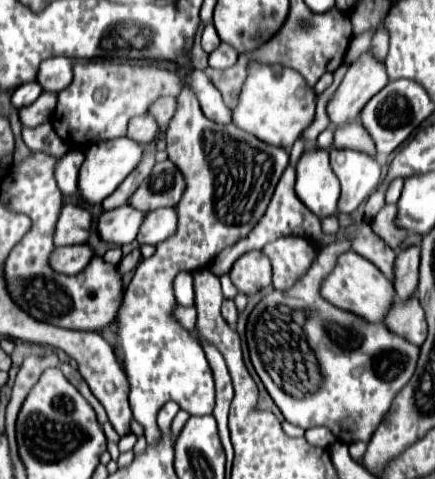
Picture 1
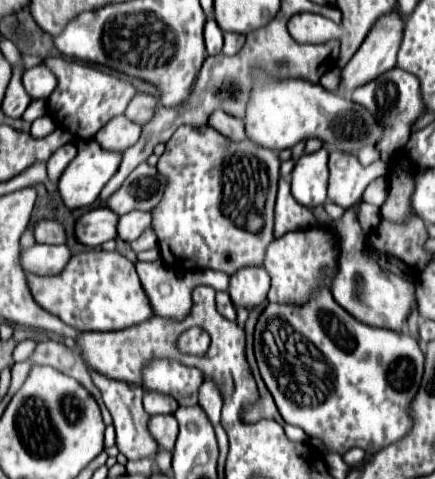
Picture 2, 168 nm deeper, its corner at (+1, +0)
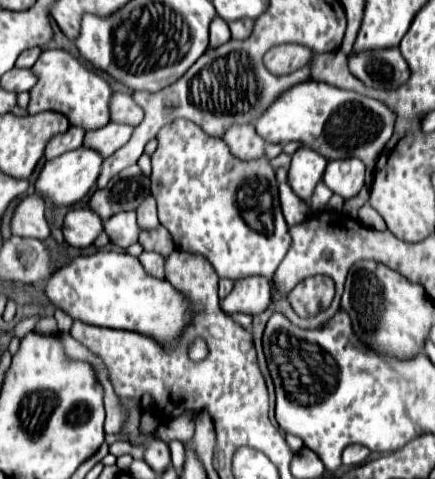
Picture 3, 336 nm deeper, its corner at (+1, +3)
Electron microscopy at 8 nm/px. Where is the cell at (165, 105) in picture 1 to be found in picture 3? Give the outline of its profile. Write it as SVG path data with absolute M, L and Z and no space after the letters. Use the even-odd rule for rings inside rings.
M115 92L111 100L111 122L137 126L141 124L141 120L143 120L143 110L139 104L135 104L133 96L125 92Z

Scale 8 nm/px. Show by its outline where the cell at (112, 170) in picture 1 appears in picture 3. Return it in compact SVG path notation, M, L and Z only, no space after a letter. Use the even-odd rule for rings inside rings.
M81 146L75 152L67 152L55 160L51 160L51 164L45 164L35 186L55 206L59 206L59 208L71 206L71 204L83 200L89 194L89 190L97 184L97 178L101 174L101 164L103 164L103 156L97 150Z

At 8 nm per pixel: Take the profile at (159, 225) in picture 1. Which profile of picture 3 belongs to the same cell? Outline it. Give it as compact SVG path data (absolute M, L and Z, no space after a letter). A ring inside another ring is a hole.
M119 212L105 220L105 232L111 238L111 242L119 248L129 248L137 242L139 226L137 226L137 214L135 212Z

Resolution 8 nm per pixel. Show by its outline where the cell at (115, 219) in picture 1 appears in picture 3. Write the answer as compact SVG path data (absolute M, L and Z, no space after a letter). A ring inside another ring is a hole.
M77 208L65 216L63 236L75 248L87 248L103 232L103 222L99 214L91 208Z

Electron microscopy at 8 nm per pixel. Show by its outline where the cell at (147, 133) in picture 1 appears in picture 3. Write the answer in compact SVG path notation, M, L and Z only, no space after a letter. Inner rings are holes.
M109 122L107 126L103 126L103 128L95 130L95 132L87 132L83 144L87 148L95 148L103 158L107 158L115 150L119 150L121 146L125 146L129 142L131 134L133 134L133 126Z

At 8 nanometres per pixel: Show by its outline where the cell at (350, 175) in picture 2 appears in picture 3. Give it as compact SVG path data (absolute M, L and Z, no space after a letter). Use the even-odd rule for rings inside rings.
M359 158L329 160L323 182L331 192L349 200L365 184L365 164Z

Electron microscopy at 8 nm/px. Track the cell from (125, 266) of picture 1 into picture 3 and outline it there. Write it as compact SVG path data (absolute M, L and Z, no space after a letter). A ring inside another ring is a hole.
M147 196L147 200L143 200L143 204L137 208L137 222L141 230L155 230L159 226L157 220L157 208L155 208L155 198Z

